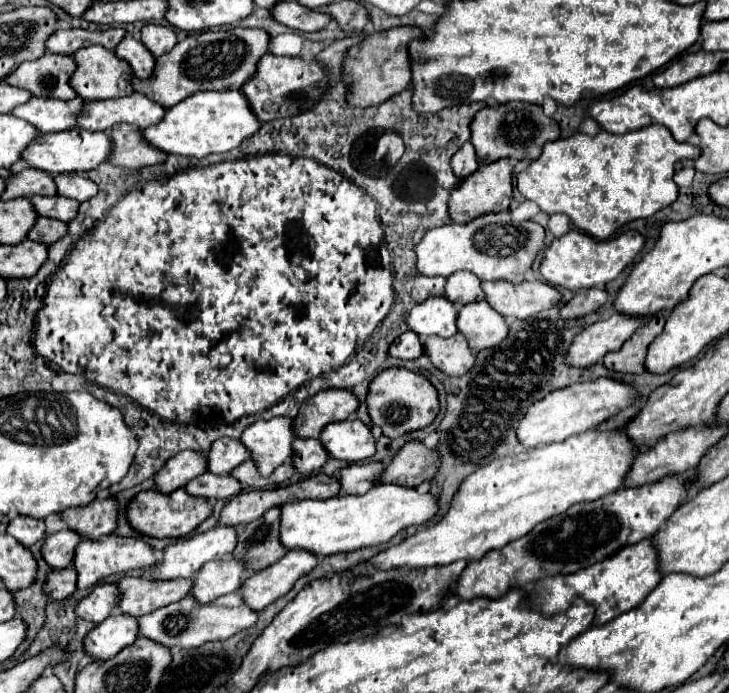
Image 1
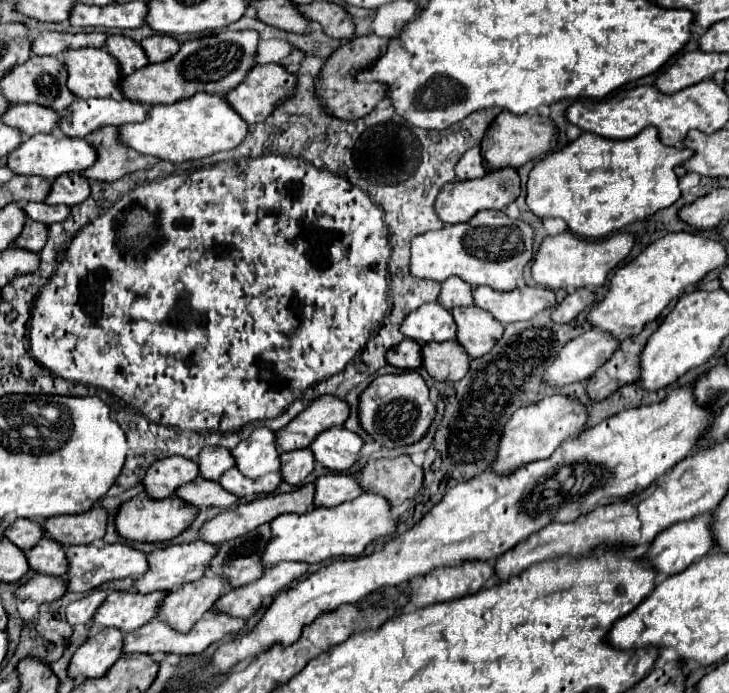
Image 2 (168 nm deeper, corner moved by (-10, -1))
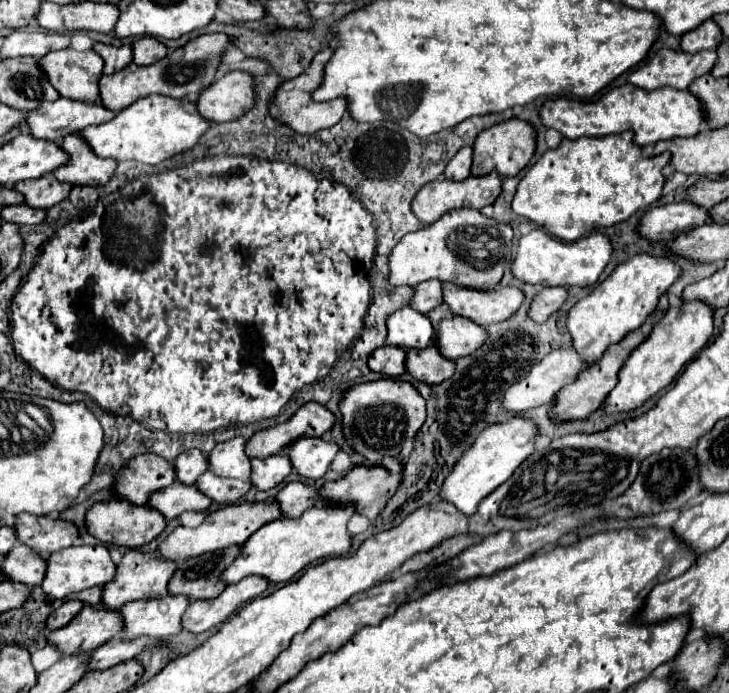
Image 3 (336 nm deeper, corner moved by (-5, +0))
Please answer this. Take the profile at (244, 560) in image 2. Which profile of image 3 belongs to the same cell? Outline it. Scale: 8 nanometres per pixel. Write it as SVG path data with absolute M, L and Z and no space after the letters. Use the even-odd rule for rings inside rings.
M227 547L221 551L213 551L209 555L199 555L189 561L181 561L177 565L177 571L169 579L169 593L171 595L183 595L187 599L213 599L217 597L225 587L217 583L217 575L233 563L237 557L237 551L241 547Z

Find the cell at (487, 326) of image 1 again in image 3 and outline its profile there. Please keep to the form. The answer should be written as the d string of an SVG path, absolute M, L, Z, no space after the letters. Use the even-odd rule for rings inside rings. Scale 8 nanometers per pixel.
M445 305L435 307L429 313L429 319L435 329L435 345L447 359L455 361L459 357L471 355L485 341L485 329L481 325L453 315Z

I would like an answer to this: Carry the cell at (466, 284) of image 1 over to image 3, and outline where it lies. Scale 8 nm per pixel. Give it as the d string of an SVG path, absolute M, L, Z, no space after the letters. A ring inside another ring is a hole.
M435 279L429 281L429 283L417 285L409 307L423 313L423 315L427 315L431 309L441 305L441 287L443 287L443 283L437 283Z

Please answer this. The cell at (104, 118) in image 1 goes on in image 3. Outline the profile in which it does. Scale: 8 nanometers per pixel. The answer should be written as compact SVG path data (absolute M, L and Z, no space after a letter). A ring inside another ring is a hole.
M59 97L57 101L41 103L41 107L27 113L25 125L37 139L59 139L67 133L77 133L87 125L101 125L115 113L97 105Z

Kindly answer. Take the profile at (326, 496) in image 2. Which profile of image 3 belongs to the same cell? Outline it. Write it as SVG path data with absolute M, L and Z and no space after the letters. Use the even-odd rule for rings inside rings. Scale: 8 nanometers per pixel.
M293 481L293 483L287 483L283 489L279 489L273 501L281 511L281 517L293 519L293 517L301 517L303 511L307 511L309 507L315 507L321 499L317 489L301 481Z

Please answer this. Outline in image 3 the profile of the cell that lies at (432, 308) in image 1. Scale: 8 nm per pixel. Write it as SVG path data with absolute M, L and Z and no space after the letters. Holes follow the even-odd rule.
M403 307L387 319L387 345L401 349L425 349L433 341L433 325L427 315Z

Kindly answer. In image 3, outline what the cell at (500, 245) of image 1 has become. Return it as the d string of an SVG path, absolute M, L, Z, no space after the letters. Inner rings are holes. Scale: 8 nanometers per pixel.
M455 209L445 213L437 223L415 233L407 233L389 255L391 285L419 285L429 279L455 283L473 289L493 289L507 263L513 261L513 229L507 223L483 217L475 209Z

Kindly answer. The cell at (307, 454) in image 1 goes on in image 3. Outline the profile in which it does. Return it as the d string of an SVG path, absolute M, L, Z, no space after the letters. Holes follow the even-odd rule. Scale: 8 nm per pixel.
M277 453L265 459L251 459L251 485L259 491L277 487L291 473L291 463L287 455Z

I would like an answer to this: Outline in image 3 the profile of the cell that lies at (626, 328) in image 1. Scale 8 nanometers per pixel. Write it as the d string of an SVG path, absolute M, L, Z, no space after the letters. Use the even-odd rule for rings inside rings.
M573 347L569 349L555 349L553 353L549 353L543 361L539 361L525 379L513 383L505 395L503 395L503 409L509 411L509 413L525 413L533 407L539 407L539 405L545 405L549 403L557 391L567 385L567 383L573 383L573 379L577 379L579 371L585 367L585 363L581 363L581 359L577 359L577 355L573 355Z

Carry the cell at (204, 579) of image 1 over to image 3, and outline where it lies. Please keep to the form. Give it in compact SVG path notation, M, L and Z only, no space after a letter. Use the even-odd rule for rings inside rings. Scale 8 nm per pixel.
M167 595L163 599L149 599L141 603L127 603L119 609L123 619L123 637L133 641L137 637L167 639L181 631L181 615L189 601L179 595Z

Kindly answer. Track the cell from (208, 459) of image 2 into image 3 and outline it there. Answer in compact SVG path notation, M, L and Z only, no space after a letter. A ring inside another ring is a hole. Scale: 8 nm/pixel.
M183 451L175 459L173 467L175 467L175 479L185 485L195 485L197 477L207 471L205 455L201 455L201 451Z

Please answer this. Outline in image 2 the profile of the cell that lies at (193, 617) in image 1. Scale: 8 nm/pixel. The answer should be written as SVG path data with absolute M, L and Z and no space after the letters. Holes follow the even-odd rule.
M210 610L204 618L200 618L188 632L180 632L172 628L166 620L154 618L146 626L130 632L124 640L124 652L144 652L144 654L154 654L154 652L166 652L166 654L200 654L204 652L212 642L222 640L226 634L240 632L246 626L246 618L236 618L220 610Z

